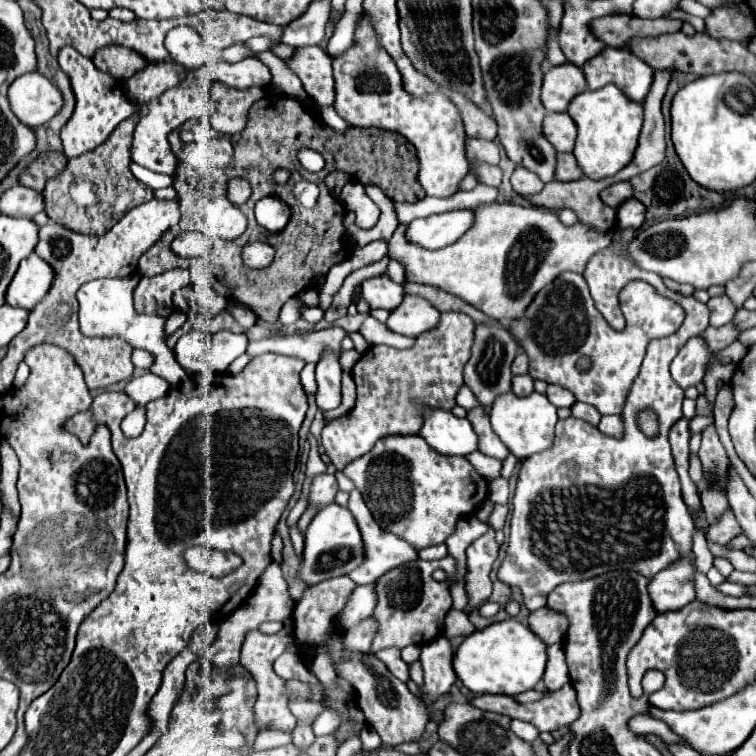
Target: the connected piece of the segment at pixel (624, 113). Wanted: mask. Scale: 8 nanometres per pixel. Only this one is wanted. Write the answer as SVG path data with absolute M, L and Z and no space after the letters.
M606 85L598 91L584 91L576 95L568 105L568 115L572 115L578 125L574 155L586 177L604 179L616 175L632 161L644 119L642 103L628 99L616 85Z

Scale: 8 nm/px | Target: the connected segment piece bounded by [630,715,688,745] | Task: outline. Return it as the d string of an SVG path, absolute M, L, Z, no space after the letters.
M636 715L634 719L630 719L630 729L634 729L638 735L654 733L654 735L662 737L664 743L668 743L668 745L672 745L672 743L688 745L680 735L674 735L674 731L670 731L670 727L666 727L666 723L654 719L650 715Z

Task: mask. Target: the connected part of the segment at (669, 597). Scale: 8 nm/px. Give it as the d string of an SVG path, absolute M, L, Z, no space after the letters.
M694 555L690 559L682 559L682 563L674 563L674 567L666 567L650 579L650 597L658 613L676 611L690 603L696 597L694 589Z

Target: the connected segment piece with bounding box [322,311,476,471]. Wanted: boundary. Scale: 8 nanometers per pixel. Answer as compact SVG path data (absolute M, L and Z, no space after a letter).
M458 311L440 315L440 323L422 335L416 345L406 351L376 345L370 347L352 369L358 387L356 407L342 419L332 421L322 431L322 445L334 467L342 471L352 459L364 455L374 443L388 435L414 435L422 427L422 415L416 407L444 407L456 405L454 397L460 389L464 363L470 359L476 323Z

